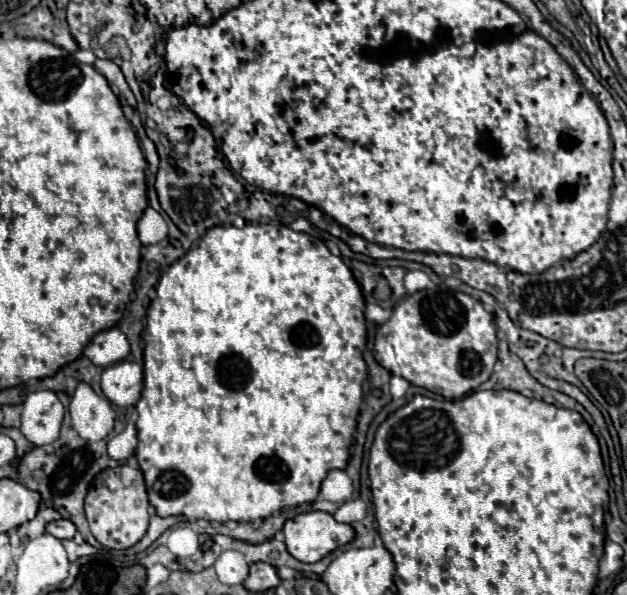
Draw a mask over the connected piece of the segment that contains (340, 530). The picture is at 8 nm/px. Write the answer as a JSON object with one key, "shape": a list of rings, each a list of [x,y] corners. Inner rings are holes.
{"shape":[[[303,512],[285,522],[283,536],[291,556],[301,562],[317,562],[337,546],[351,542],[355,532],[327,512]]]}

